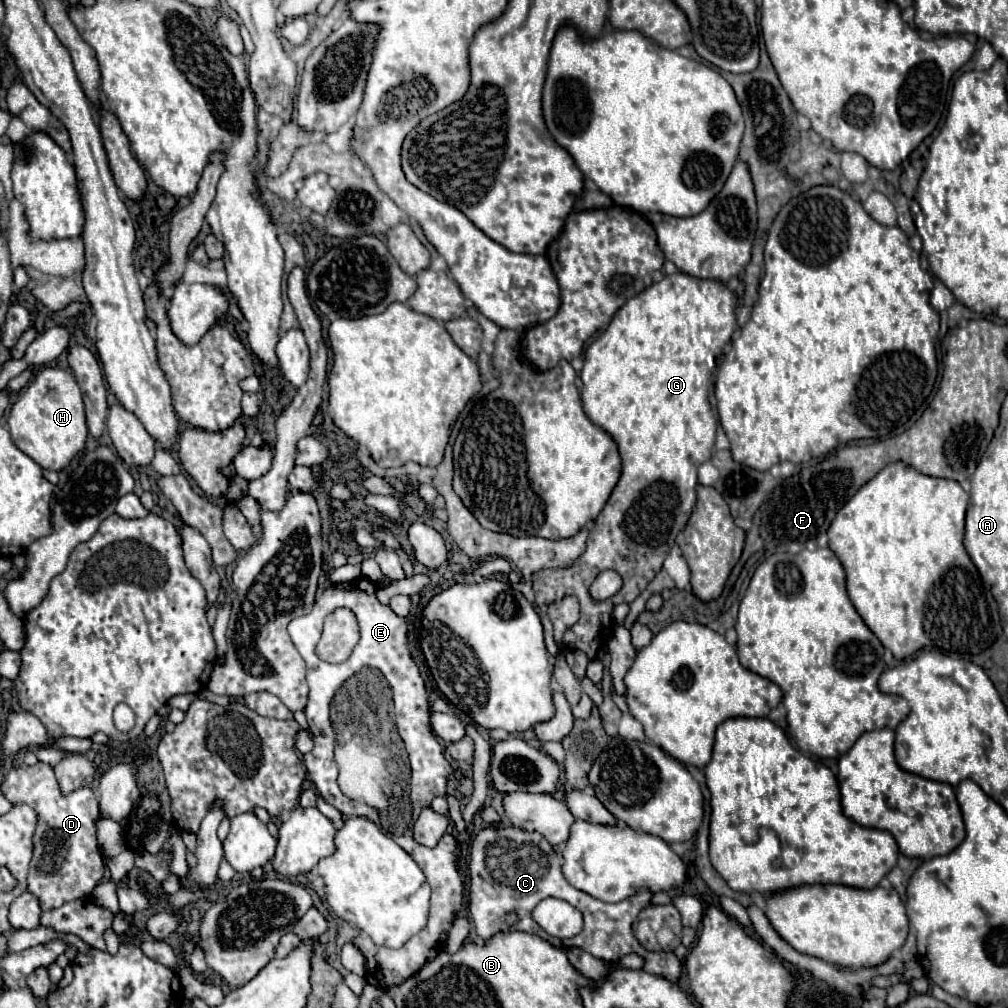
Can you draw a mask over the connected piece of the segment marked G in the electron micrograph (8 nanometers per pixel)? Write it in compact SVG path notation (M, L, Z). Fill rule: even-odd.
M677 271L671 277L653 283L617 309L609 327L585 351L585 367L581 371L583 409L587 417L607 431L619 445L623 471L607 505L589 531L585 553L567 569L541 569L533 573L537 603L555 603L565 595L575 595L581 603L579 623L563 637L563 645L569 649L579 649L589 657L595 657L609 637L613 607L619 603L631 603L653 581L673 549L677 533L689 521L695 505L697 469L703 461L711 459L716 440L717 420L711 413L707 383L717 357L737 327L735 309L737 297L721 281L697 279ZM605 569L613 569L623 577L623 589L611 599L597 603L589 599L589 583L593 583L593 579Z

